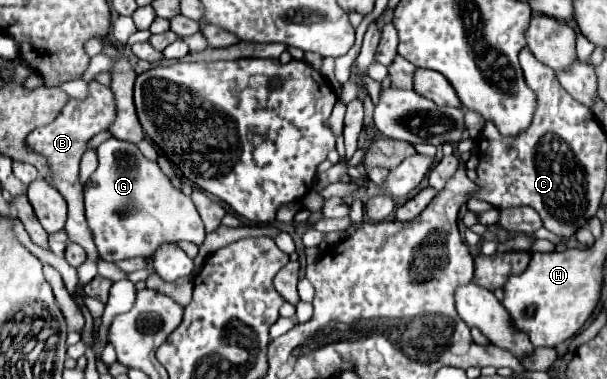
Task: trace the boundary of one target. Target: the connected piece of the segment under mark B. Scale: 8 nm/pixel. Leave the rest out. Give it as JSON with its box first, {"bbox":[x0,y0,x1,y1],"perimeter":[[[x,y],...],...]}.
{"bbox":[27,80,115,286],"perimeter":[[[93,80],[93,82],[89,82],[89,94],[87,94],[85,100],[69,98],[67,104],[63,106],[63,110],[57,114],[57,118],[51,124],[35,128],[27,136],[27,144],[35,152],[43,154],[49,160],[49,166],[53,170],[51,184],[67,200],[69,218],[67,218],[67,224],[65,224],[65,232],[67,232],[69,240],[83,246],[85,252],[87,252],[85,264],[77,270],[79,272],[79,286],[85,286],[87,282],[91,282],[97,276],[97,262],[99,262],[97,246],[93,242],[93,232],[87,226],[87,218],[85,218],[85,212],[83,212],[83,186],[79,184],[79,160],[81,160],[81,156],[85,152],[85,146],[91,140],[91,136],[107,130],[113,120],[115,120],[115,102],[113,102],[111,88],[99,84],[97,80]]]}

